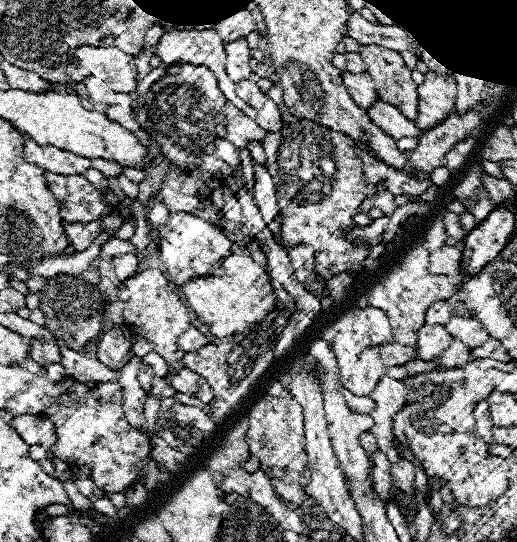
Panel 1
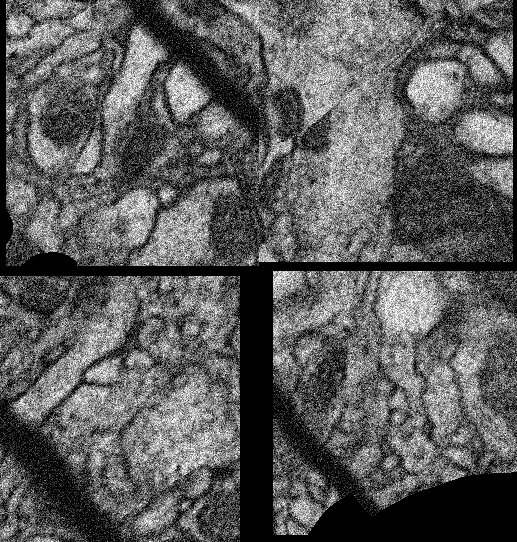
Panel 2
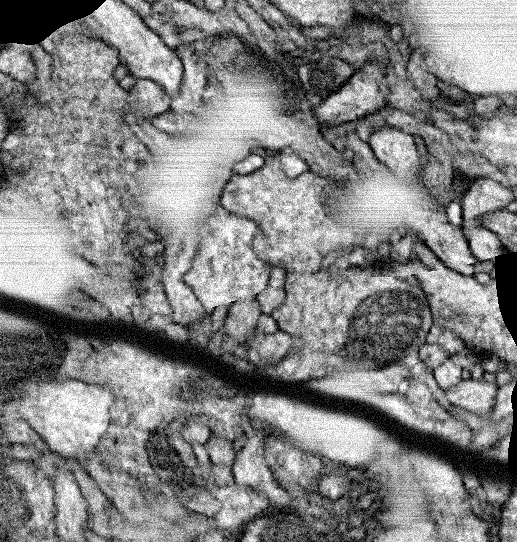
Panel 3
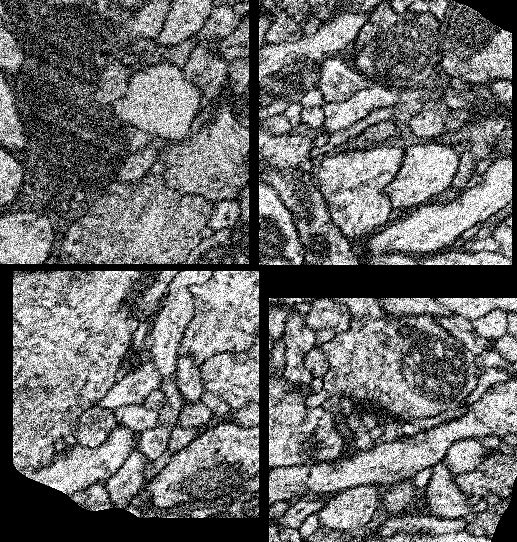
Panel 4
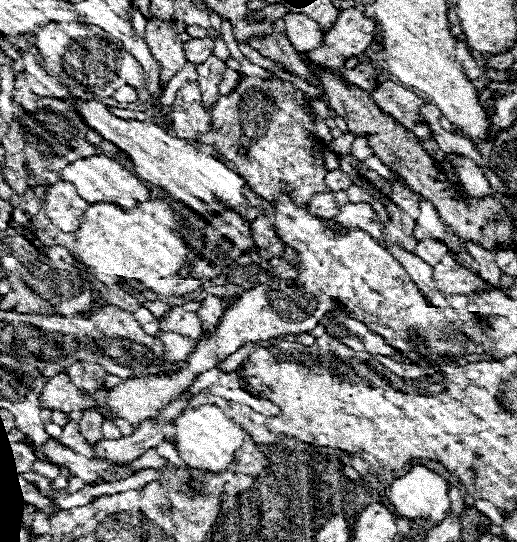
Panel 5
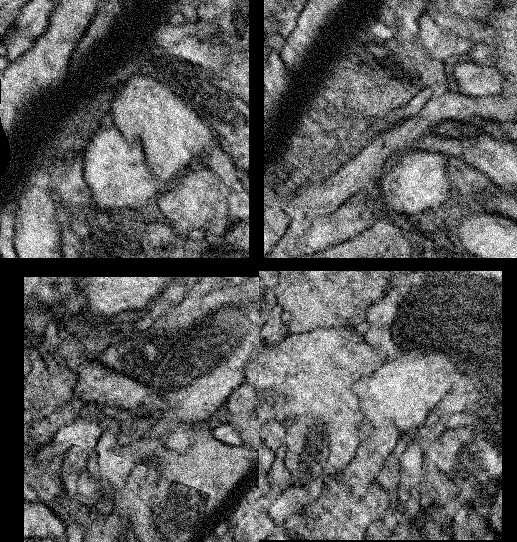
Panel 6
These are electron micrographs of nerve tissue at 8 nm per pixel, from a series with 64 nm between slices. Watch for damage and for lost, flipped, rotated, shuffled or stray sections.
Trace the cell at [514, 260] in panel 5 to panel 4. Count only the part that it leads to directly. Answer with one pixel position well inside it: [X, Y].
[180, 435]

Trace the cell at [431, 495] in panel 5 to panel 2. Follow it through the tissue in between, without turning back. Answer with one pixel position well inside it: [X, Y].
[436, 88]

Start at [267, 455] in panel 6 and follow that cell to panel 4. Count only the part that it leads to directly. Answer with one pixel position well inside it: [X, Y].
[313, 117]

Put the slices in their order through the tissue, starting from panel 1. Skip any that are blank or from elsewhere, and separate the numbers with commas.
1, 6, 3, 4, 2, 5

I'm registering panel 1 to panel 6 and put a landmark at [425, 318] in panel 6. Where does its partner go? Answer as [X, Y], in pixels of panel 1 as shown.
[251, 531]

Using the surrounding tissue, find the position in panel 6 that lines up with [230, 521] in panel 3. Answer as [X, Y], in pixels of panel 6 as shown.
[264, 530]

